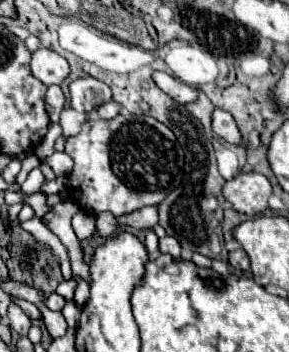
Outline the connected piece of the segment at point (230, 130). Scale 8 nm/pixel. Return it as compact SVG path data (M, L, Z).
M215 108L213 116L211 116L211 128L225 142L229 142L229 144L243 144L241 134L239 134L239 130L235 126L235 120L233 120L233 116L229 112Z

